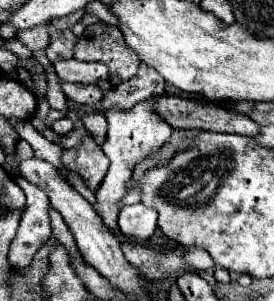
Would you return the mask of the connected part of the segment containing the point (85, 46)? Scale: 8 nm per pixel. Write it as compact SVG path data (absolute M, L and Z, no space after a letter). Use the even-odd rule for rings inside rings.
M106 23L88 25L84 29L74 47L74 59L106 64L110 71L109 81L113 85L128 81L140 67L138 55L124 43L120 29Z

